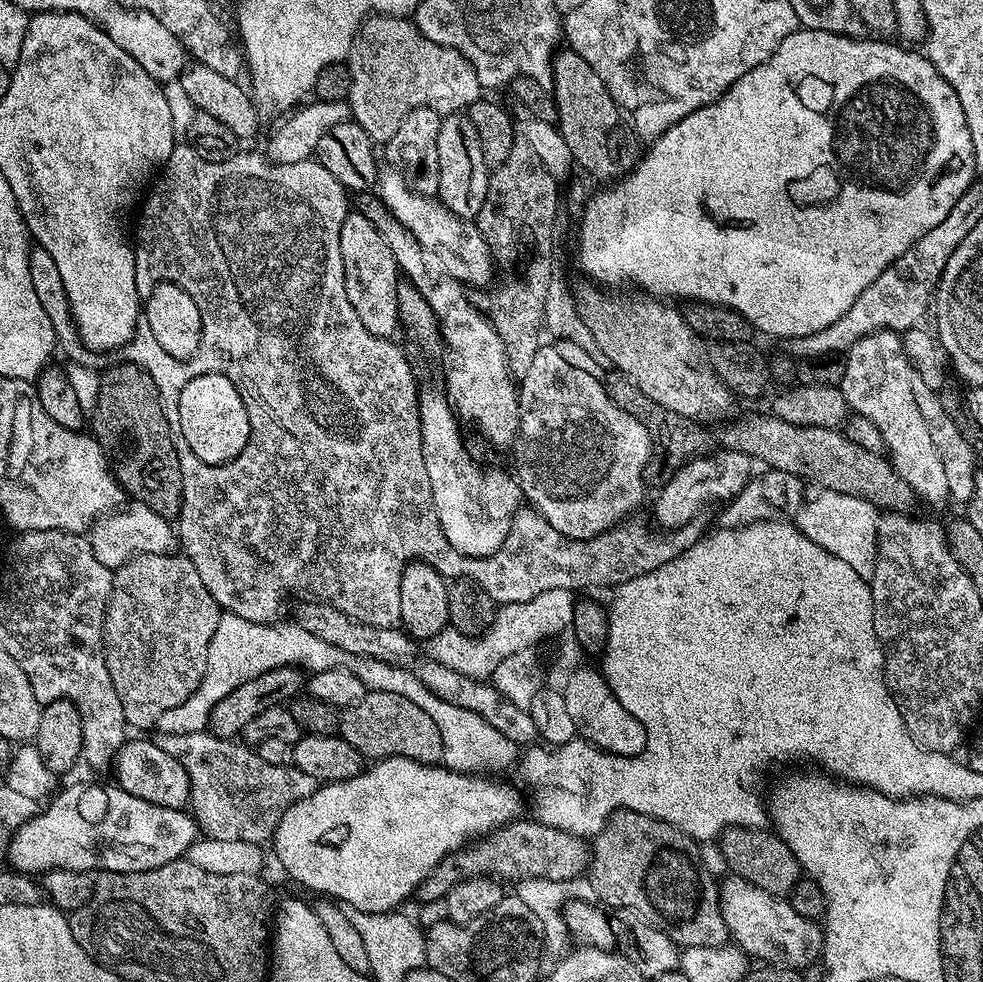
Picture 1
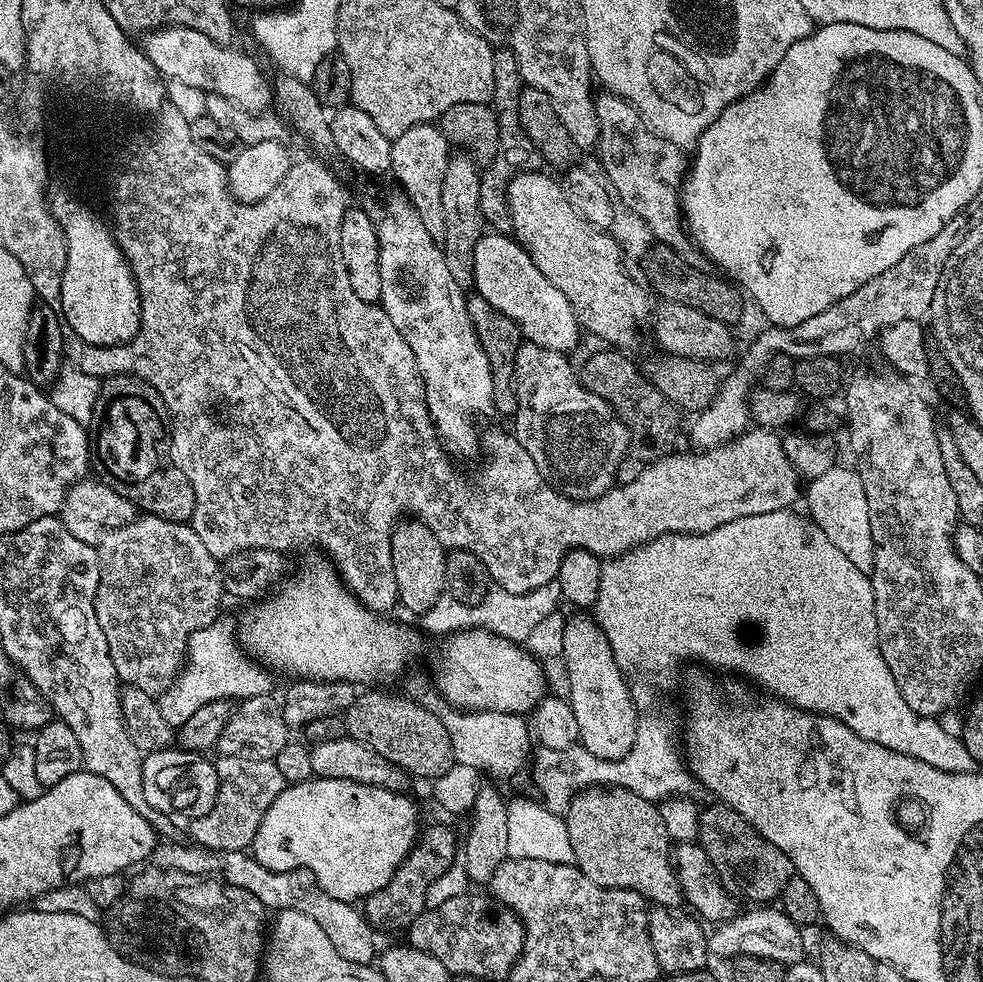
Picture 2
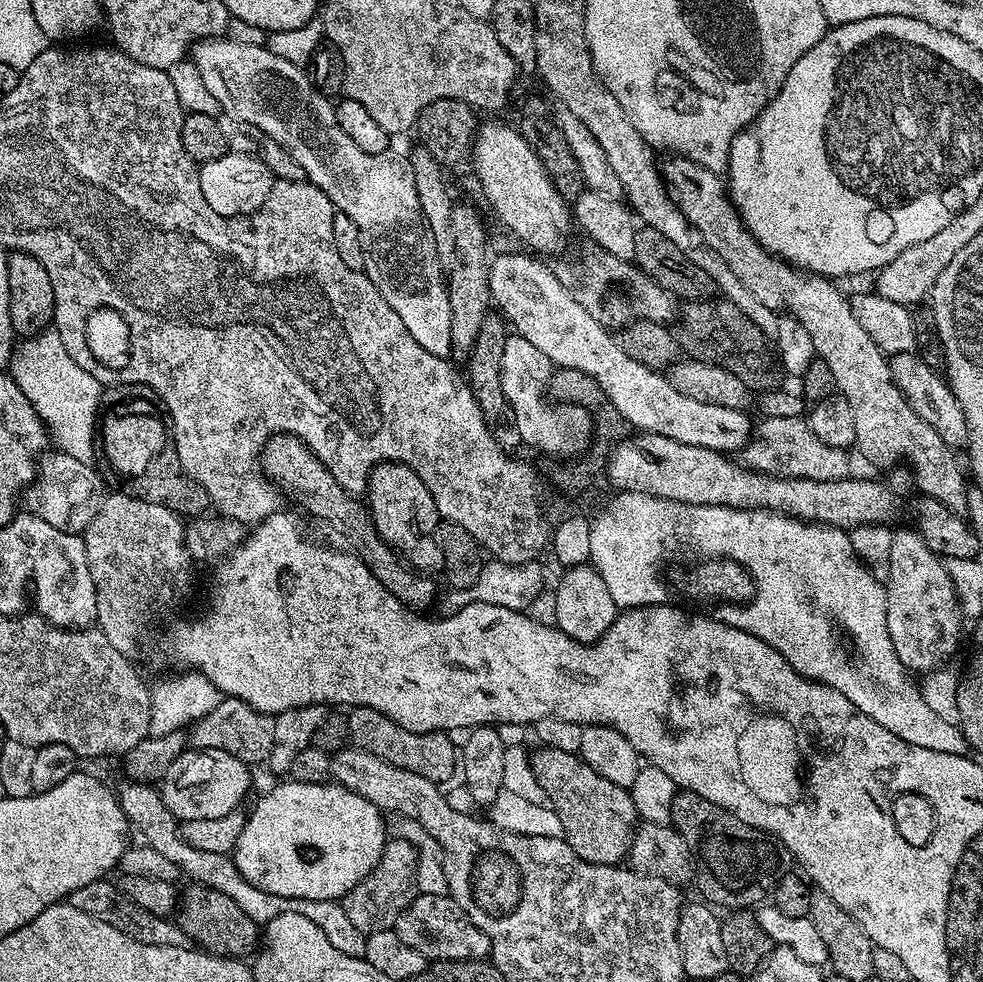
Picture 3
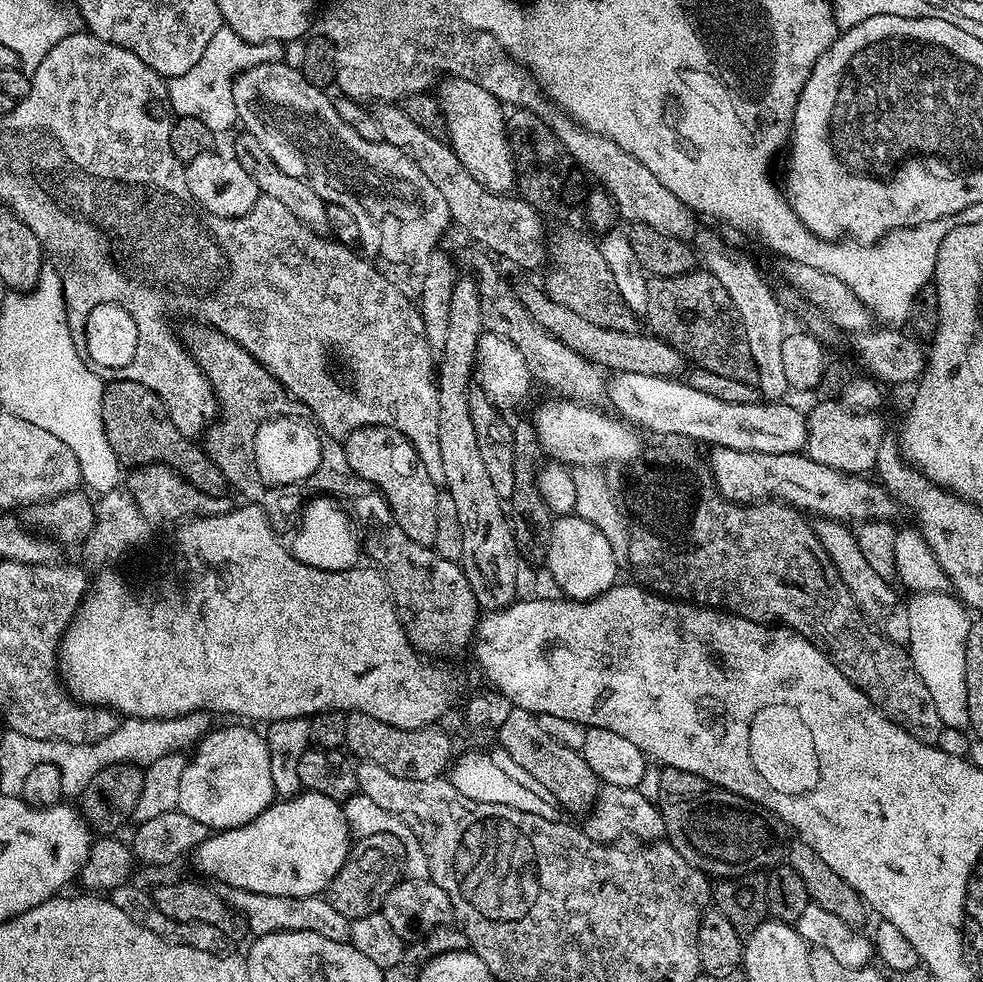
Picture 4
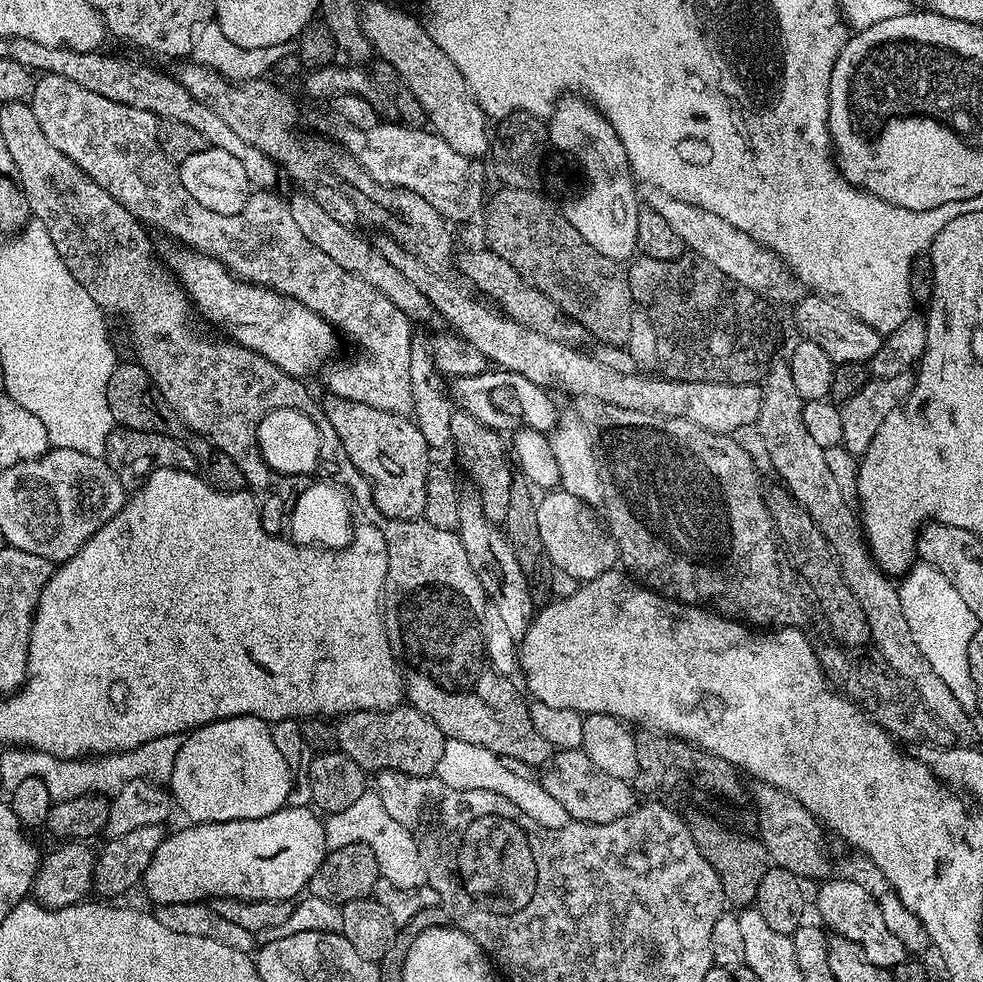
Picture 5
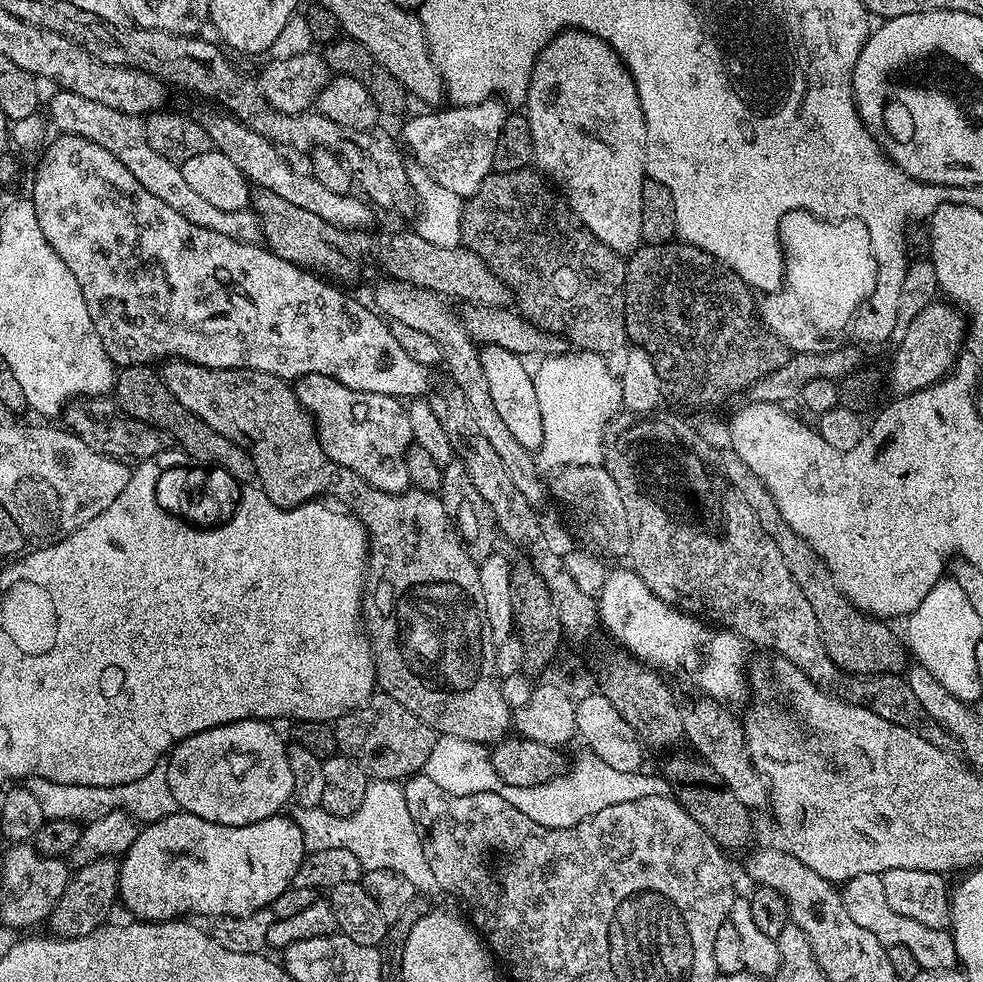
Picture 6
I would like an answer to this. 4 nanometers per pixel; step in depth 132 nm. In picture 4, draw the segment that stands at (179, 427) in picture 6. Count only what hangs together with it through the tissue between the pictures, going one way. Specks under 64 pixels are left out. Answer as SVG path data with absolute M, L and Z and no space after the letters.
M113 380L105 383L102 394L102 426L110 441L110 450L114 450L121 465L134 469L146 464L168 464L195 488L202 490L202 494L223 496L229 491L228 479L224 477L222 470L218 470L211 455L201 445L201 449L196 445L199 443L180 433L158 394L142 386L142 382Z

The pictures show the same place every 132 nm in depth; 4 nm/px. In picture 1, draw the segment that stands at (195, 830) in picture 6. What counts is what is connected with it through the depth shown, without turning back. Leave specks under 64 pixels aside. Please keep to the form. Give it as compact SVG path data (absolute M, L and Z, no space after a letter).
M401 756L380 758L373 764L376 764L373 768L365 767L359 776L349 780L334 780L321 783L314 790L314 794L294 802L294 806L290 806L290 810L286 810L286 814L282 814L282 822L278 822L274 837L276 856L280 859L281 866L288 871L290 879L297 880L302 887L309 888L312 892L320 892L316 894L323 894L333 901L343 902L345 905L356 907L358 910L391 912L399 909L401 907L400 903L407 896L411 897L415 893L420 883L434 870L434 866L438 866L438 862L442 862L442 858L446 858L451 852L457 852L469 842L475 841L477 838L483 838L488 833L512 823L513 820L521 815L520 796L516 793L515 786L512 784L499 784L496 781L499 779L489 778L484 774L452 772L443 766L419 764L410 758L402 758Z

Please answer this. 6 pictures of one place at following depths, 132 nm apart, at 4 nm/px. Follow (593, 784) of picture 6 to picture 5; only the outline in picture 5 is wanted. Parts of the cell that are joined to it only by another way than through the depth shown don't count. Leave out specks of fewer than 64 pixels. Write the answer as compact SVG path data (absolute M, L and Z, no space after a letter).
M445 739L442 758L434 774L442 782L446 782L446 786L454 786L458 790L490 790L494 794L502 794L502 798L514 802L514 806L518 806L522 814L534 818L538 826L561 828L569 824L570 817L566 806L550 794L546 794L539 779L532 777L531 780L530 777L523 776L515 770L520 771L482 746L470 746L470 742Z

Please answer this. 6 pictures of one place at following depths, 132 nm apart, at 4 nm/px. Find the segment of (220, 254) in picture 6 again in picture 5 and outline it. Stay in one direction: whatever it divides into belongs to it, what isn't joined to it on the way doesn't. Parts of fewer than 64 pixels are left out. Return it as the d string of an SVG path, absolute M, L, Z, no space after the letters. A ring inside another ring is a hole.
M183 246L173 249L168 260L166 256L167 267L184 287L199 319L213 324L220 331L217 333L223 334L233 344L262 354L262 358L297 378L308 378L319 364L327 365L333 359L338 333L314 310L275 292L273 288L262 288L237 279L221 260L204 252ZM485 370L473 376L453 376L450 395L457 409L490 426L497 434L511 434L520 428L529 428L545 434L551 433L558 423L556 404L545 389L530 378L503 370Z

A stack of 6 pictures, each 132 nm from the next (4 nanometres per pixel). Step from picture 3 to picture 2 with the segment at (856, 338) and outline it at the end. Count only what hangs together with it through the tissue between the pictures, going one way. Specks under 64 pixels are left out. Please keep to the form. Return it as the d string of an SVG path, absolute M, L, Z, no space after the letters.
M601 91L595 97L596 116L600 120L600 138L598 141L598 153L600 152L600 164L604 167L603 175L606 184L614 193L615 199L625 204L630 210L634 210L645 222L645 229L656 235L659 243L672 248L675 252L688 254L693 251L694 245L686 231L686 225L682 219L682 192L681 188L686 179L686 156L677 144L671 144L669 140L657 136L647 123L642 119L640 111L628 100L622 99L615 92Z

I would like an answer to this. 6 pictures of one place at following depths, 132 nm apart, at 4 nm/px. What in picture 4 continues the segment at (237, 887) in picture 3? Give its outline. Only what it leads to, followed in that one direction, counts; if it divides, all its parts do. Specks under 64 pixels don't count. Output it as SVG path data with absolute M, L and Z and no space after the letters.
M232 890L226 899L241 916L247 931L253 937L274 934L275 932L313 932L322 934L322 938L330 938L330 942L349 943L352 938L352 921L347 920L323 895L290 898L289 896L267 896Z

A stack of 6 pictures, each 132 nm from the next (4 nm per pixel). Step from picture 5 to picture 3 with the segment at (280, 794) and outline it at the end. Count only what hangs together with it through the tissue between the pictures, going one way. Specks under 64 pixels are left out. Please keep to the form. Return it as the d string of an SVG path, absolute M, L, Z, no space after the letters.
M224 747L209 748L207 750L185 750L166 770L164 779L159 781L158 791L162 802L174 814L177 821L186 820L209 820L210 818L222 818L226 814L237 811L241 807L244 795L248 792L248 772L249 765L238 759L234 754L230 754Z

